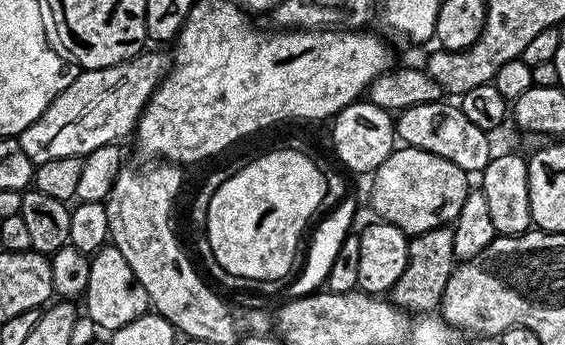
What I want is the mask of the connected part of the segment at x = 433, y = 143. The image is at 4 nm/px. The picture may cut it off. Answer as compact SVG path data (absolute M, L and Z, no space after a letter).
M448 101L411 105L406 111L400 112L395 119L395 135L404 146L435 153L459 165L459 169L467 173L484 171L495 154L495 148L489 144L490 132L479 129L479 125L474 125L469 118L463 117L460 106L453 104L452 107Z

